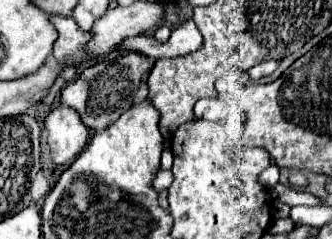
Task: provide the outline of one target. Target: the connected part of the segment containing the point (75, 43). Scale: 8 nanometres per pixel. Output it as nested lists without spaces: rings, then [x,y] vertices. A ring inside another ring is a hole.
[[[50,16],[58,30],[58,40],[54,42],[54,58],[58,62],[68,62],[72,66],[86,62],[86,46],[90,42],[90,32],[80,30],[80,26],[70,16]]]

